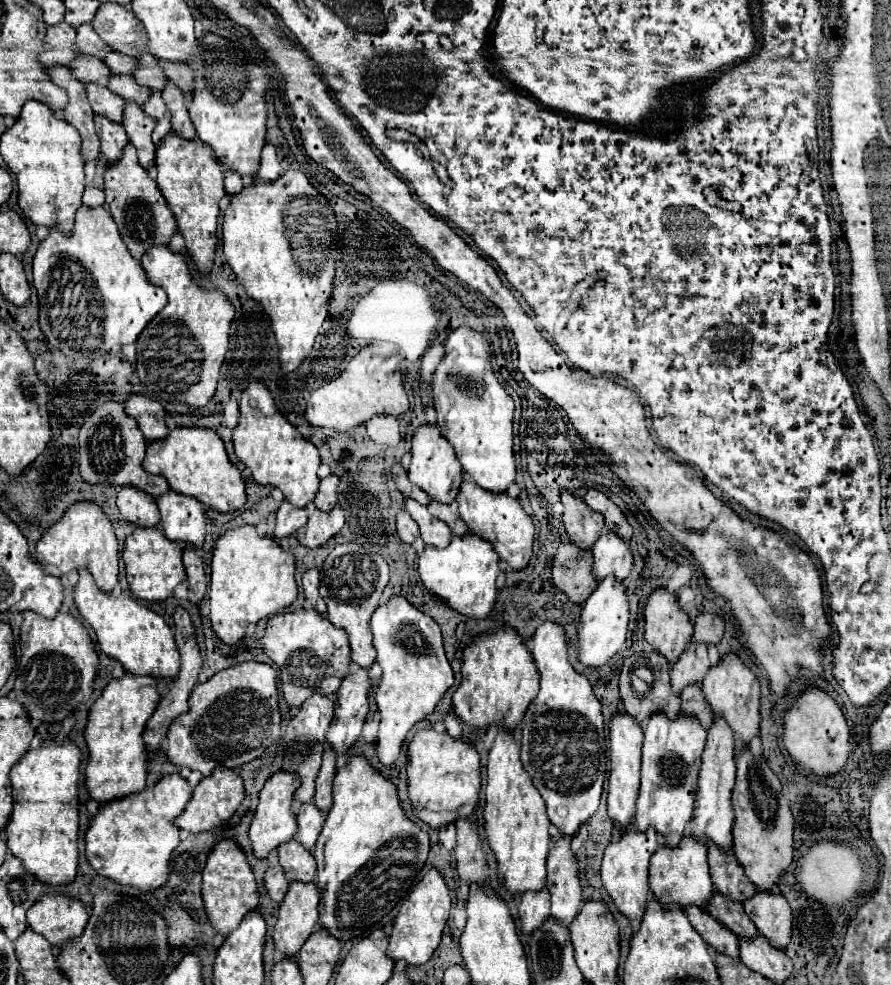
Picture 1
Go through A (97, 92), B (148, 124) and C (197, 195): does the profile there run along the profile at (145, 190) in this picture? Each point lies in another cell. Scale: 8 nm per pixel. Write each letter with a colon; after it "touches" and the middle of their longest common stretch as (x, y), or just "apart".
A: apart
B: touches (137, 158)
C: touches (166, 201)

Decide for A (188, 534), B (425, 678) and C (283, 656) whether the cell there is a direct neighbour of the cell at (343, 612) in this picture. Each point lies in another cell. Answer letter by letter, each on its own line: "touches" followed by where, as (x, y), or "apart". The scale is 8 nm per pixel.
A: apart
B: touches (371, 633)
C: touches (346, 635)

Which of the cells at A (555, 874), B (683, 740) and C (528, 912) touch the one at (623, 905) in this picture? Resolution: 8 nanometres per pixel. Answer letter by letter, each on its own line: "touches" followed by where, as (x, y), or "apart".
A: apart
B: touches (647, 831)
C: apart

